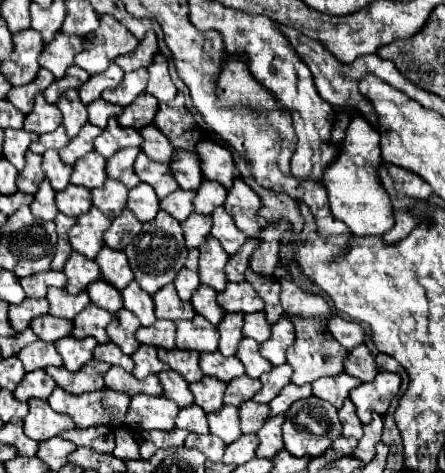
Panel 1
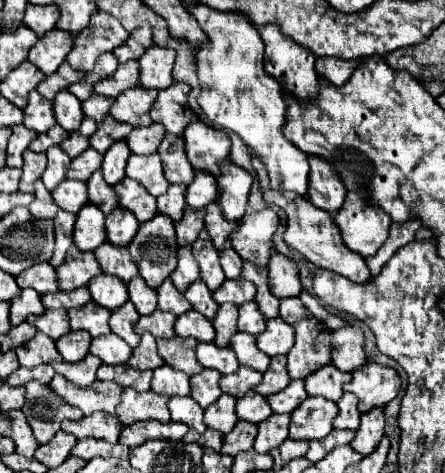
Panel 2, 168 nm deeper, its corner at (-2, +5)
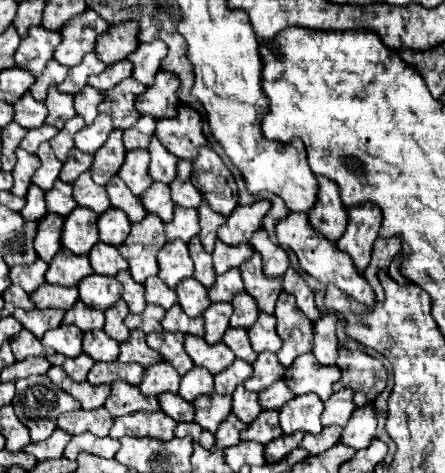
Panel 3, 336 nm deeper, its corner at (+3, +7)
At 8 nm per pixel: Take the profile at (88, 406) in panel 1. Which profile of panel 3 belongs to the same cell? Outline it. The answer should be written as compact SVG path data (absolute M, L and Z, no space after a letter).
M52 366L48 370L48 376L50 380L60 386L64 392L72 394L84 410L94 410L94 408L100 408L104 404L104 400L108 398L108 392L110 392L110 386L108 384L100 384L100 386L92 386L88 382L76 382L72 380L64 368L60 366Z

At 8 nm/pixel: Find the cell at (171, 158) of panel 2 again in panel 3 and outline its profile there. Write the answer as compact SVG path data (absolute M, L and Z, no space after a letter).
M152 138L150 146L148 146L148 152L150 152L148 174L152 176L152 180L170 184L176 176L176 160L178 158L172 158L170 152L156 138Z

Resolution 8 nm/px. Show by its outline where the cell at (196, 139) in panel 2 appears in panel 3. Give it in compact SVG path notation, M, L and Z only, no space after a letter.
M180 104L176 112L174 118L156 122L156 138L176 158L192 160L198 146L206 144L206 136L202 134L202 116L192 106L184 104Z

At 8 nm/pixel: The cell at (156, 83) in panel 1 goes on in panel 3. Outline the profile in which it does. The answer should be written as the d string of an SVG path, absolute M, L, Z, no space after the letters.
M162 40L138 44L138 48L132 52L132 56L128 56L128 60L132 60L132 66L134 66L132 76L144 86L152 84L156 72L160 70L160 64L162 64L166 52L168 52L168 48Z

